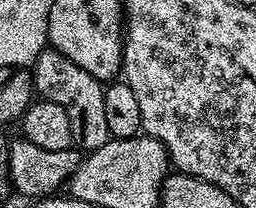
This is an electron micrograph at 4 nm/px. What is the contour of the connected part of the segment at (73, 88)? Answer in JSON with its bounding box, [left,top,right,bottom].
[31,49,110,153]

